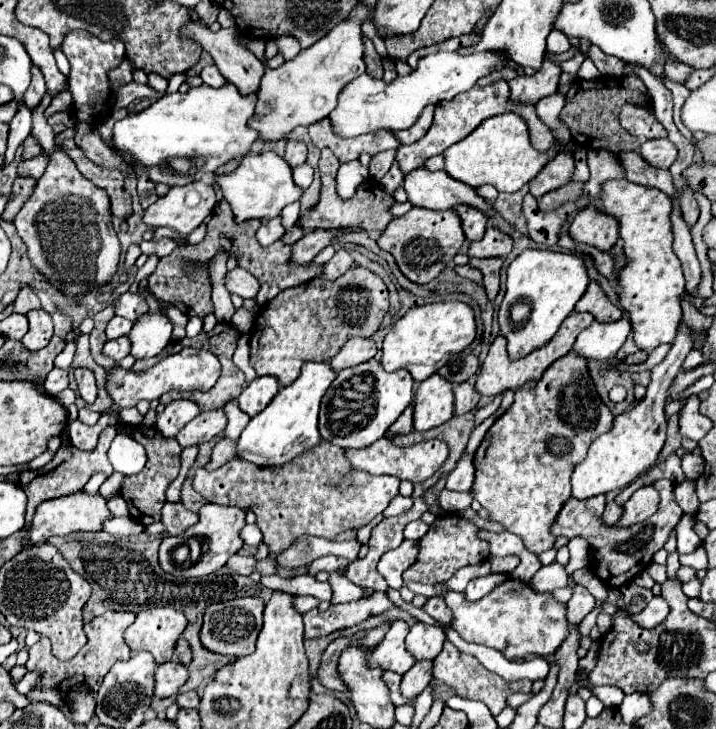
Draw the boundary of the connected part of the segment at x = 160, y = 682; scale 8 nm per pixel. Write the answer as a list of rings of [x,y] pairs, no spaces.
[[[169,660],[165,664],[159,664],[155,670],[155,690],[153,696],[157,698],[169,698],[179,692],[179,688],[187,680],[187,668],[179,660]]]

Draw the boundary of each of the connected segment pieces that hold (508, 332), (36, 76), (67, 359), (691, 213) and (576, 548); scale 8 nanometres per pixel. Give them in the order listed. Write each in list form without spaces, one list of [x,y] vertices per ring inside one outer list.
[[[553,250],[521,252],[507,268],[505,298],[499,308],[499,328],[501,336],[507,340],[509,358],[519,360],[533,350],[543,348],[559,330],[561,322],[573,312],[587,284],[589,276],[579,256]]]
[[[31,68],[31,74],[33,74],[31,84],[29,84],[27,92],[23,94],[23,104],[25,104],[29,110],[37,108],[39,102],[41,102],[41,98],[43,98],[43,94],[47,92],[45,80],[43,80],[43,76],[41,76],[41,70],[39,70],[39,68]]]
[[[67,342],[67,346],[63,348],[63,352],[61,352],[61,354],[55,358],[55,366],[57,366],[57,368],[67,370],[67,368],[71,366],[73,354],[75,354],[75,342]]]
[[[681,190],[679,192],[679,206],[681,206],[683,220],[689,224],[689,228],[693,228],[697,218],[699,218],[699,204],[697,204],[691,190]]]
[[[571,538],[569,540],[569,552],[571,552],[571,560],[565,566],[565,570],[567,570],[569,578],[571,578],[571,574],[575,570],[589,566],[589,544],[587,544],[587,540],[583,540],[583,538]]]

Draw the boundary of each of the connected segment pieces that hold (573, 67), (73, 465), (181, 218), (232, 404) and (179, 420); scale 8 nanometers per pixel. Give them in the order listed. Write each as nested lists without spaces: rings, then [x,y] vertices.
[[[579,52],[579,54],[575,54],[573,58],[565,60],[565,62],[561,64],[561,70],[563,70],[563,72],[569,72],[569,74],[577,74],[577,70],[579,70],[579,66],[581,66],[583,60],[585,60],[585,56]]]
[[[113,426],[105,428],[105,432],[101,432],[99,436],[99,444],[93,452],[81,452],[81,450],[75,450],[75,446],[68,441],[62,441],[60,448],[57,450],[54,458],[45,466],[38,470],[37,478],[33,478],[29,484],[21,484],[29,502],[27,502],[27,522],[31,526],[31,520],[35,516],[35,510],[41,502],[49,500],[49,498],[61,498],[61,496],[69,496],[69,494],[75,494],[79,490],[83,490],[83,486],[87,484],[87,480],[91,478],[91,474],[95,472],[105,472],[107,476],[113,474],[111,470],[111,462],[107,458],[107,450],[109,450],[109,444],[113,442],[113,438],[117,436],[117,430]]]
[[[191,182],[187,186],[175,186],[167,196],[159,198],[145,210],[143,222],[147,226],[167,226],[181,236],[193,232],[213,210],[215,190],[205,182]]]
[[[229,400],[225,404],[225,416],[227,416],[227,428],[225,428],[225,436],[237,440],[237,436],[241,434],[241,430],[245,428],[245,424],[249,422],[249,416],[245,416],[245,412],[239,410],[235,400]]]
[[[175,400],[175,402],[167,404],[161,414],[157,414],[157,418],[155,418],[155,428],[157,428],[165,438],[175,438],[175,434],[177,434],[187,422],[191,422],[199,412],[201,412],[201,410],[199,410],[197,404],[193,404],[191,400]]]

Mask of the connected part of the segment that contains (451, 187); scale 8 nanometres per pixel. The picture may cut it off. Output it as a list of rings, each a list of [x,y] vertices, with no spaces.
[[[417,168],[403,180],[407,198],[413,206],[429,210],[449,210],[457,204],[467,204],[481,210],[485,216],[493,216],[495,208],[483,200],[473,188],[445,176],[445,170],[429,172],[427,168]]]

